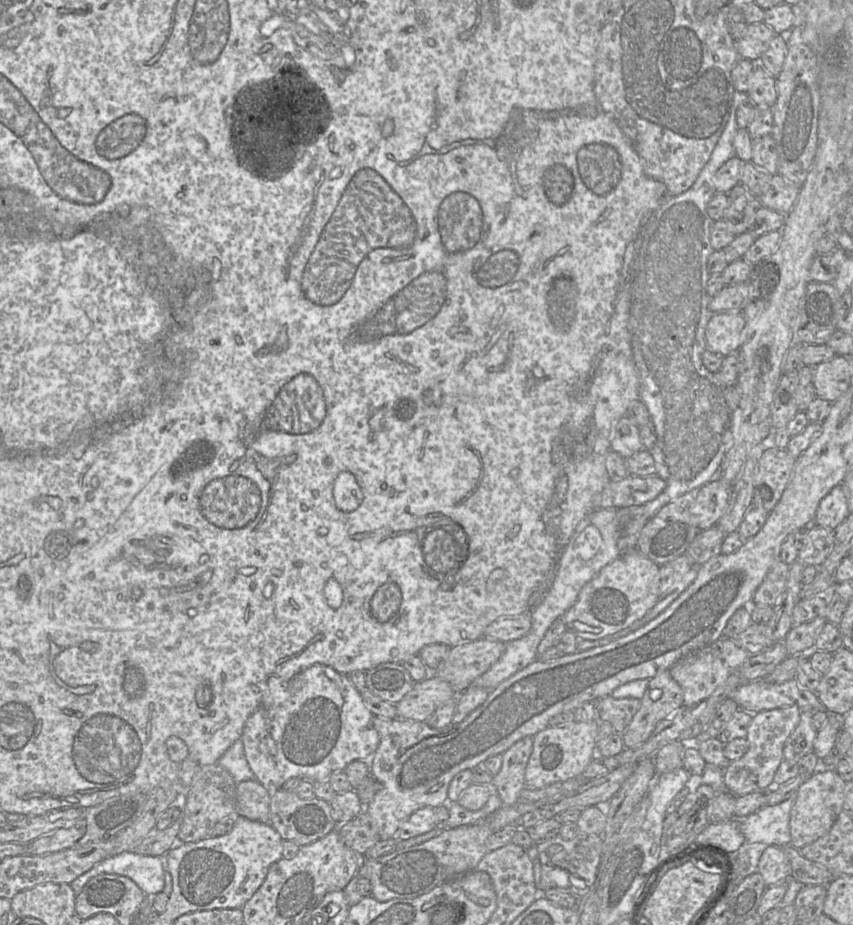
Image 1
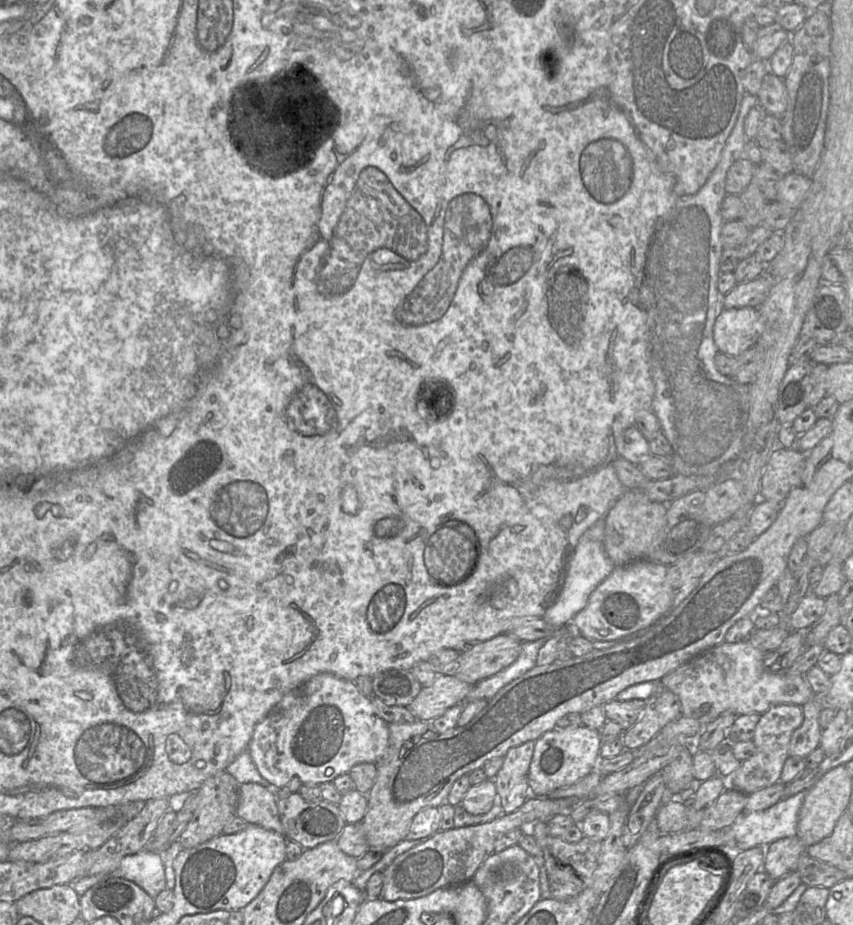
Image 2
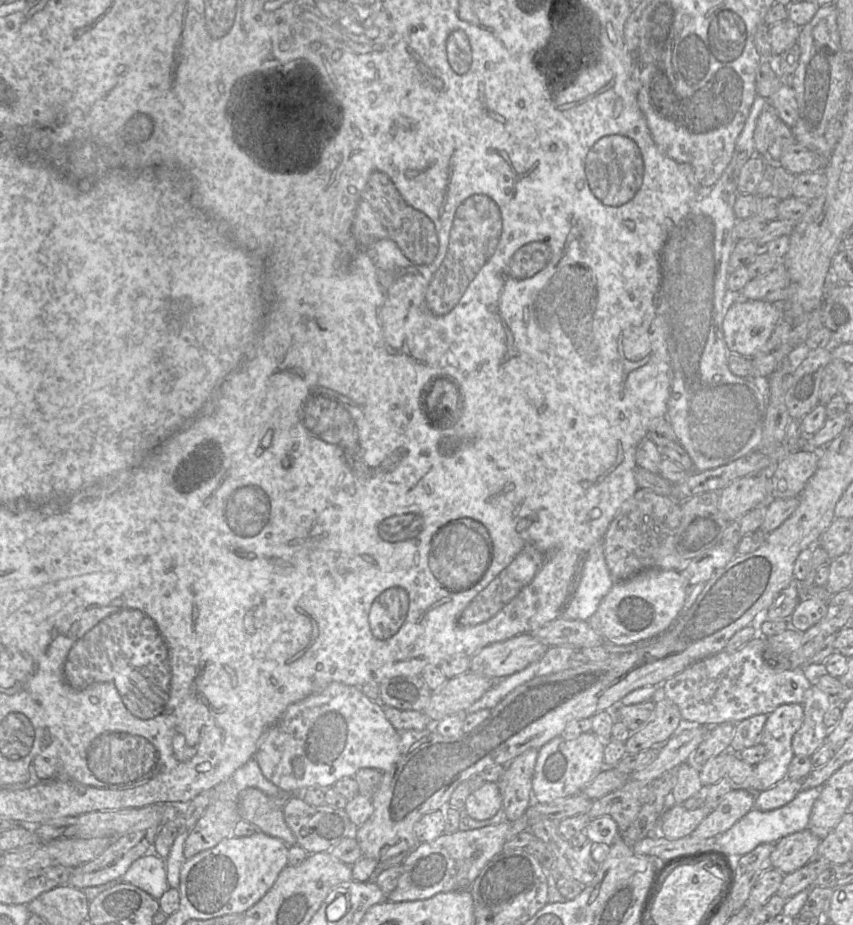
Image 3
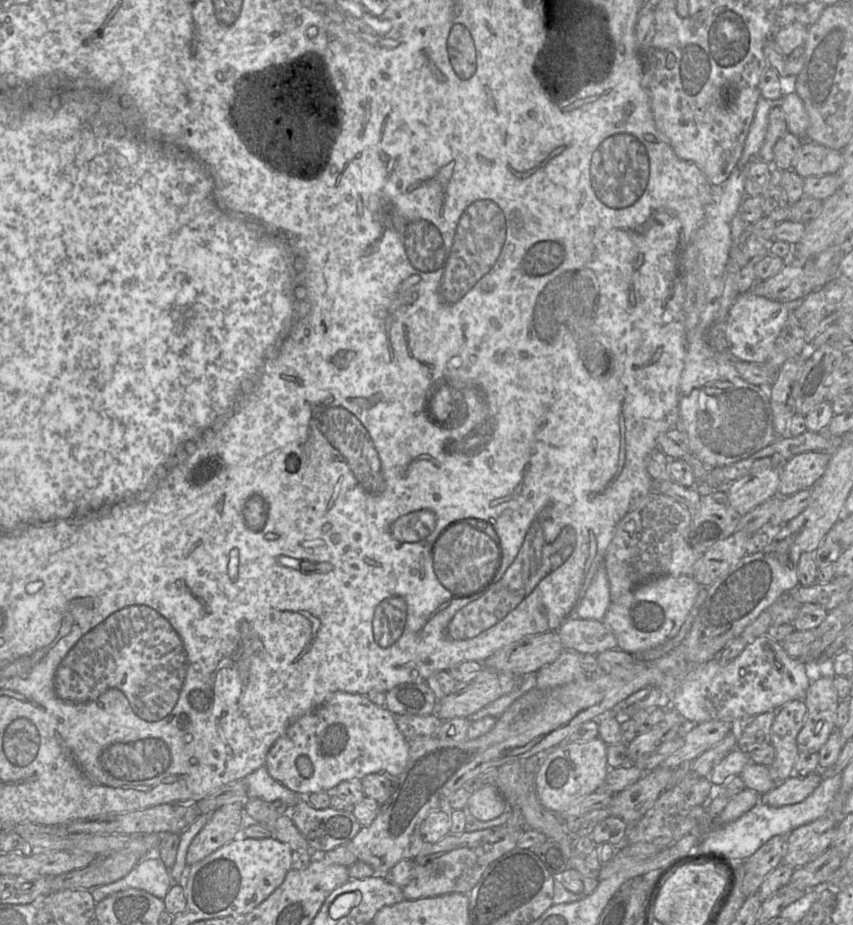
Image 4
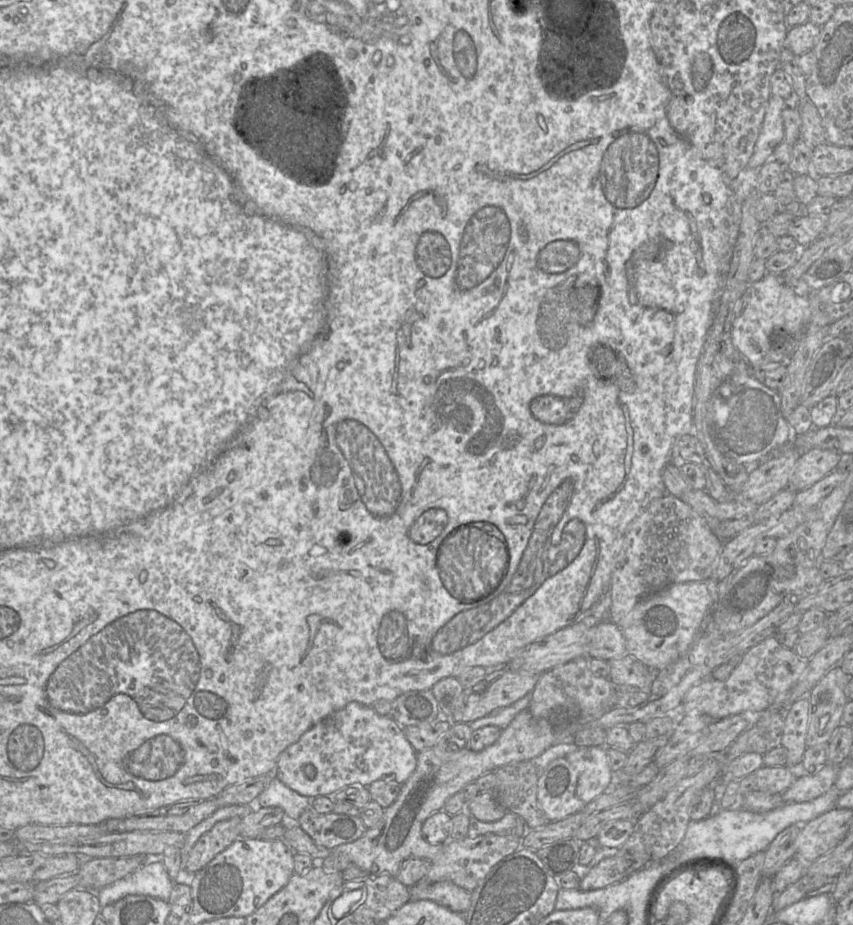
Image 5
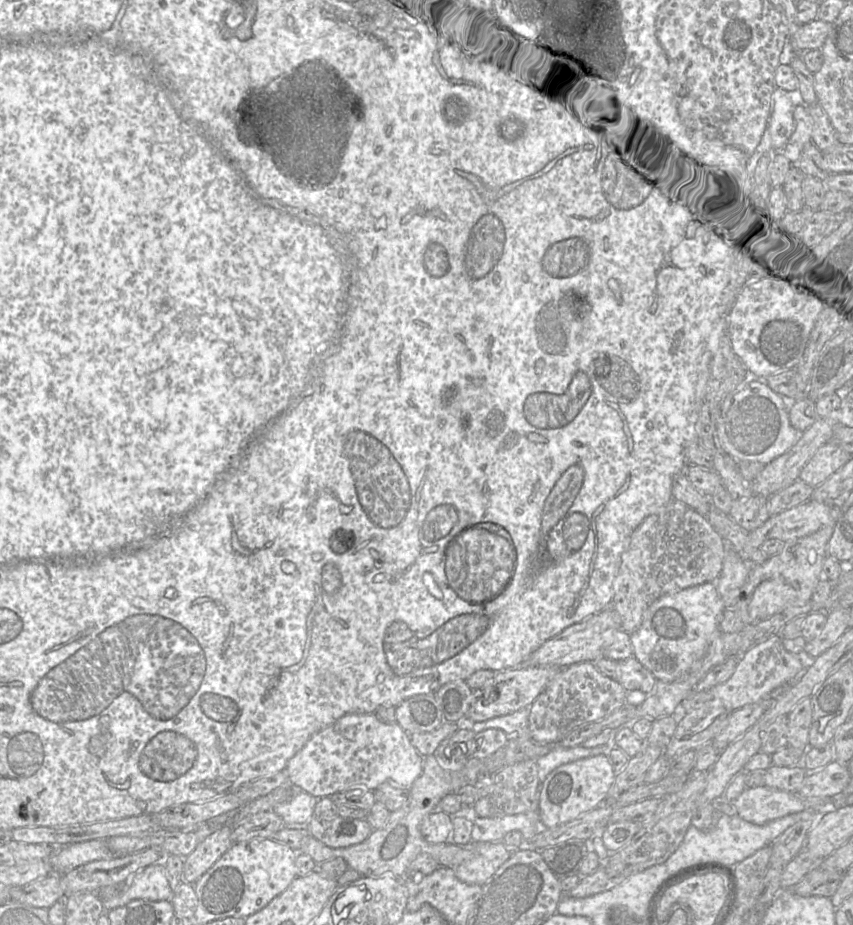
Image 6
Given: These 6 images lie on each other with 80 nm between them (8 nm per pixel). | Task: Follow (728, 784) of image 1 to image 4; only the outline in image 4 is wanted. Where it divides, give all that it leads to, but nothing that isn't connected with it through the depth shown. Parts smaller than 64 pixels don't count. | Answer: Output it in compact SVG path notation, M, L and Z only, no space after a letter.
M803 699L792 700L776 711L770 730L770 744L776 751L776 758L770 771L777 783L794 774L799 754L796 740L806 715L807 707Z

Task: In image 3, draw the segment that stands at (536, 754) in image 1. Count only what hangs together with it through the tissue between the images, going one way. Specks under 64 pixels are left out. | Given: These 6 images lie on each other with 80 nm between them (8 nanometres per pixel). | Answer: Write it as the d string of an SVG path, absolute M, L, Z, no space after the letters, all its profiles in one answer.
M592 732L583 733L574 740L555 737L538 750L532 778L533 802L550 803L560 798L581 794L605 768L604 747L606 742Z

